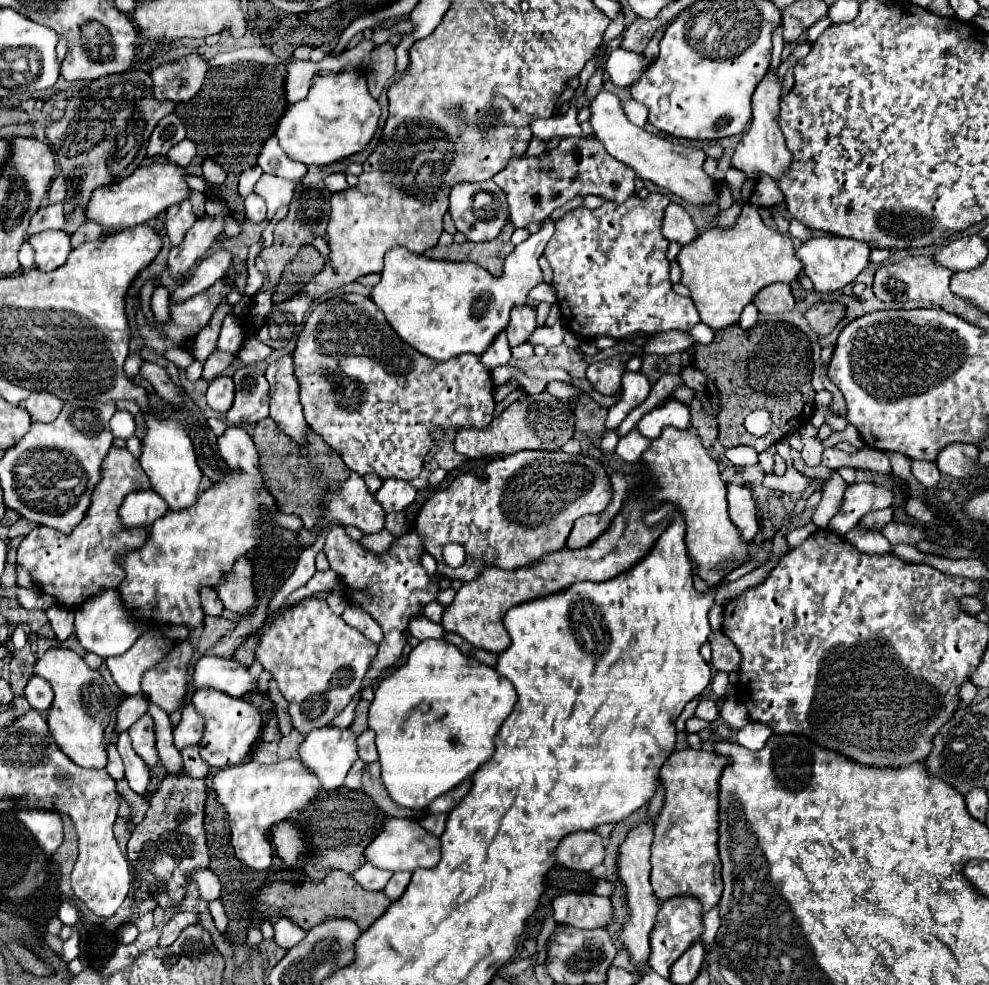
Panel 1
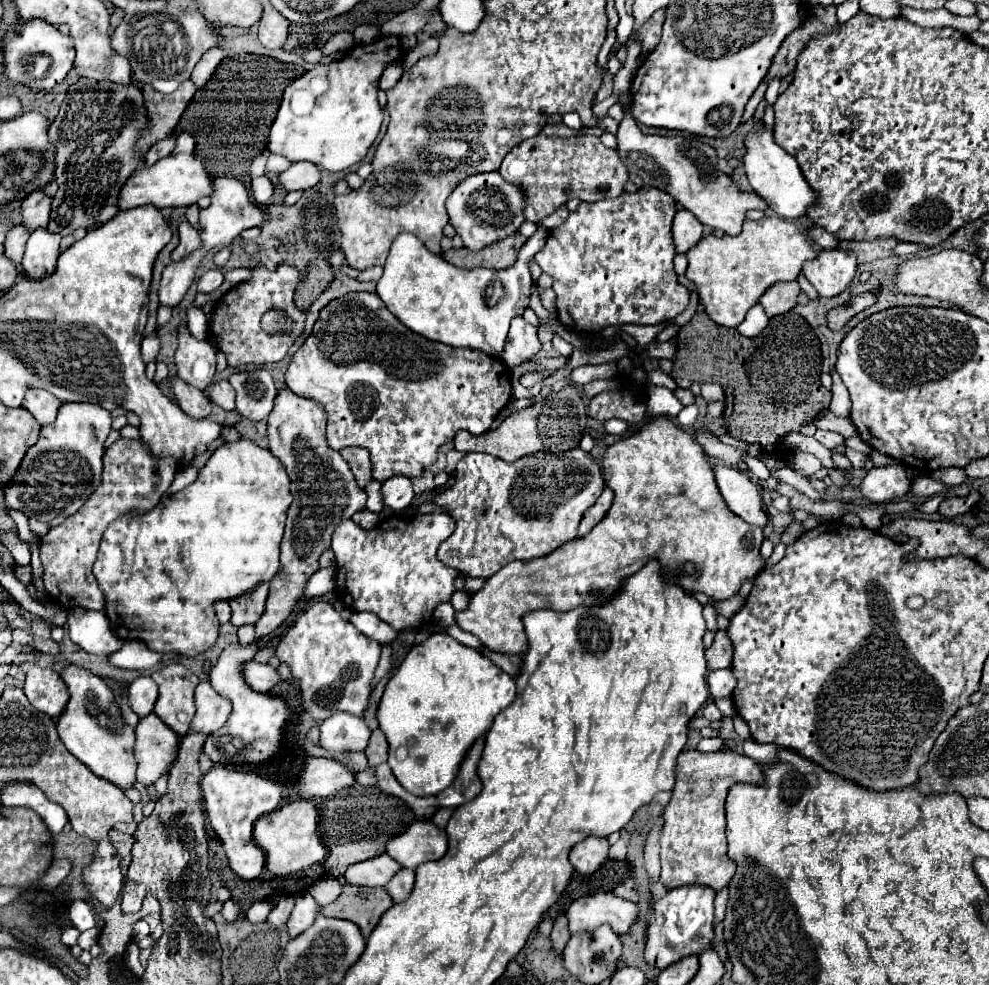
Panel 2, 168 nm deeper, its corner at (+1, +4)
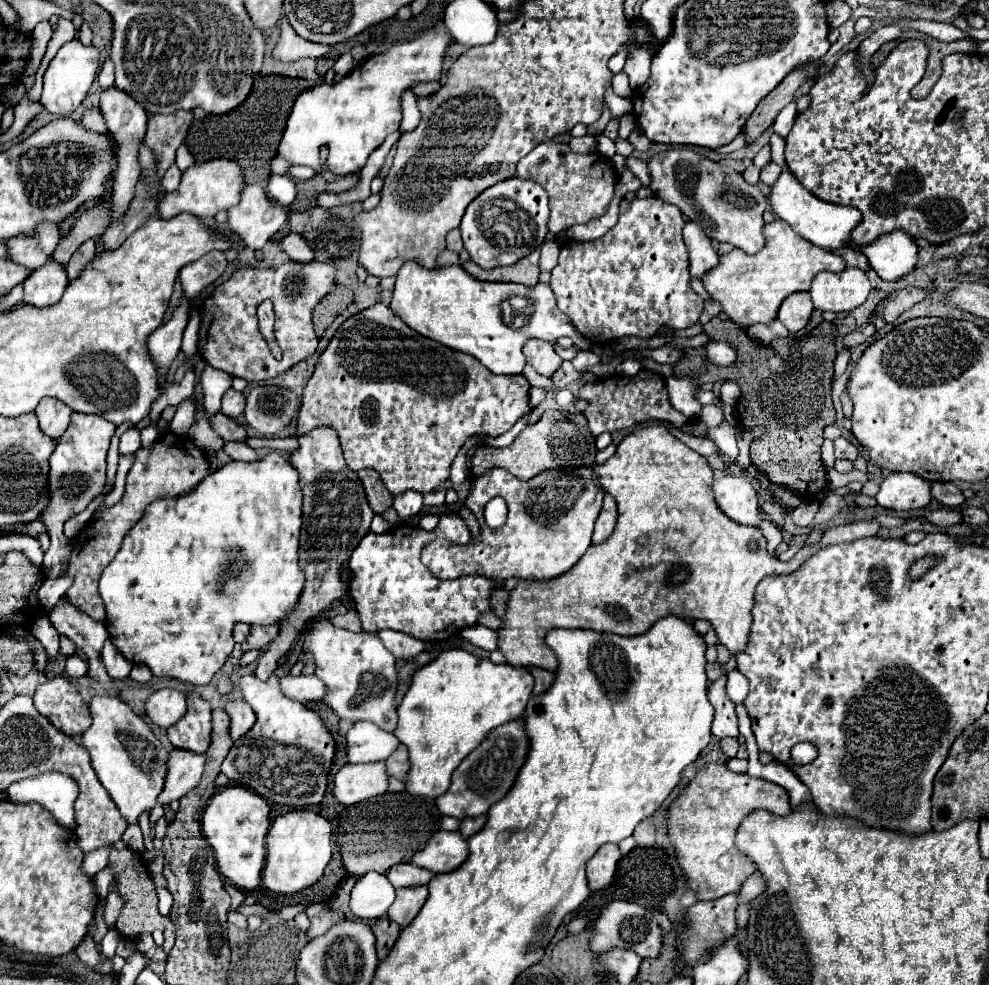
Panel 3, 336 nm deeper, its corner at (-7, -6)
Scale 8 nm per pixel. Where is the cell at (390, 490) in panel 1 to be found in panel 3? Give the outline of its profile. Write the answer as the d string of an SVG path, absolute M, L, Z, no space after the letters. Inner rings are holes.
M407 490L399 496L395 496L395 500L393 500L393 508L397 510L401 520L407 520L407 518L419 514L421 506L423 506L423 496L419 492L413 492L413 490Z

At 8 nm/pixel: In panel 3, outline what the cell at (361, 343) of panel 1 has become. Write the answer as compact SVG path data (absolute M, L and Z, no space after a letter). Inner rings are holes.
M375 304L347 318L319 356L313 376L303 388L297 432L305 434L317 426L331 426L339 434L351 470L377 470L393 496L405 490L425 494L449 478L453 458L469 436L501 436L531 410L529 388L525 376L493 374L477 358L423 338L385 304Z

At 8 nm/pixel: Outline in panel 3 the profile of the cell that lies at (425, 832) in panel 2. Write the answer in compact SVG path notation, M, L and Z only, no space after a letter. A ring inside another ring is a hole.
M439 830L429 838L423 850L413 854L411 862L431 872L451 872L465 862L467 854L467 842L459 832Z

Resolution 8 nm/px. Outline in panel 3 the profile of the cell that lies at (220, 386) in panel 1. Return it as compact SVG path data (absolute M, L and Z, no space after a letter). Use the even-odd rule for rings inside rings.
M229 388L221 400L221 412L229 418L237 418L239 414L243 414L243 408L245 408L245 396Z

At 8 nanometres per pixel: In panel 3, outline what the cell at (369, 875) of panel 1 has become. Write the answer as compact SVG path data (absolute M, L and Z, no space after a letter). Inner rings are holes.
M395 864L387 870L387 878L395 888L427 884L431 880L431 876L435 876L435 874L425 868L417 868L413 864Z

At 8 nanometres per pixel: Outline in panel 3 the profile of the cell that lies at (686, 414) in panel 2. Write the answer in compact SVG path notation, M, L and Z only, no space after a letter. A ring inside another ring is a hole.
M723 420L721 424L707 428L705 436L709 440L713 440L723 454L727 454L731 460L737 462L737 454L739 454L739 450L737 450L737 428L733 424Z

